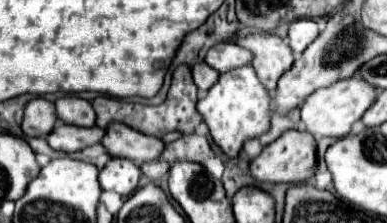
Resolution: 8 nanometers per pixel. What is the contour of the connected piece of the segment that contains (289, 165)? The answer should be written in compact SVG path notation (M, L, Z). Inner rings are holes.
M287 131L277 141L267 145L249 165L253 179L263 183L303 183L315 175L317 145L309 133Z

